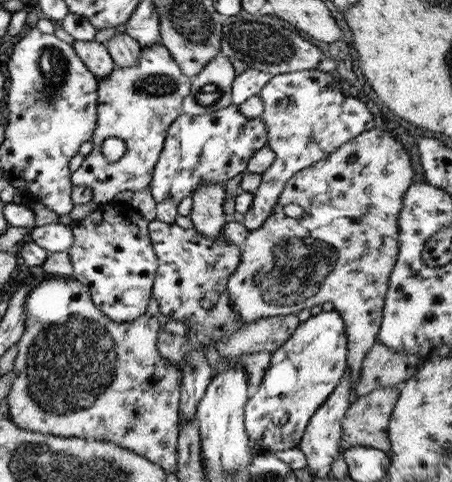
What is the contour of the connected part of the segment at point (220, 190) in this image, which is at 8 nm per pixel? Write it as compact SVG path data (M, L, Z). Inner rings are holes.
M225 181L218 183L198 184L189 197L192 200L191 210L187 217L192 221L192 229L198 235L208 239L218 239L222 235L222 227L229 217L223 212L222 204L225 196Z

